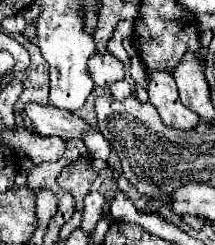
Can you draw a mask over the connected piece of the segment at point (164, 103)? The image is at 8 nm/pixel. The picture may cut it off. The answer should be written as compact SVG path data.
M164 71L154 73L152 79L148 79L148 95L152 105L158 109L164 125L180 131L196 129L198 125L196 113L192 113L188 107L182 105L172 75Z

